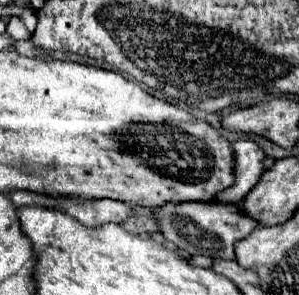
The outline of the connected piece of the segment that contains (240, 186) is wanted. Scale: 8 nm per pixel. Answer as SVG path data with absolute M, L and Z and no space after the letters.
M239 140L235 150L235 184L219 194L219 202L239 202L265 172L265 152L251 140Z

